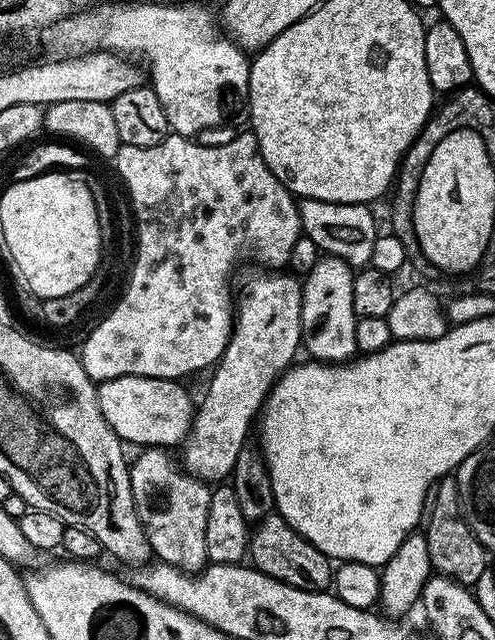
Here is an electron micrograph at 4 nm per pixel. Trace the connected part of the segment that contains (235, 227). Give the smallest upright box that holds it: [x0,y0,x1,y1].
[79,130,302,382]

